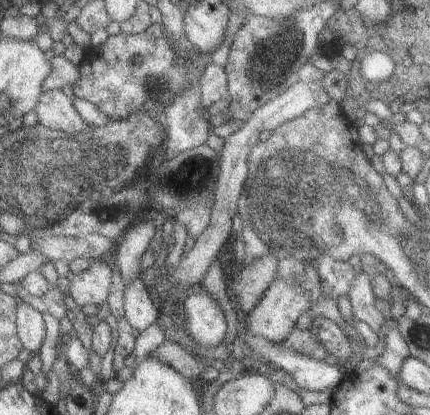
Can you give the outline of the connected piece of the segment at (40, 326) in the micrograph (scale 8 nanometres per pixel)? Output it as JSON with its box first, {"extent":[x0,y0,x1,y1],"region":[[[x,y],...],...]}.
{"extent":[16,300,46,355],"region":[[[17,300],[16,330],[17,336],[23,348],[35,355],[43,346],[46,330],[41,312],[33,306],[25,304],[23,300]]]}

